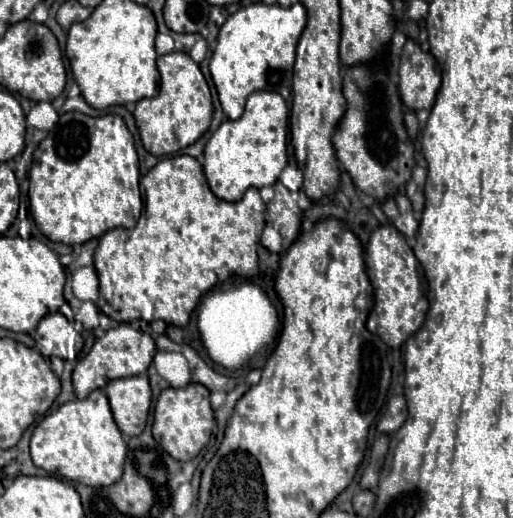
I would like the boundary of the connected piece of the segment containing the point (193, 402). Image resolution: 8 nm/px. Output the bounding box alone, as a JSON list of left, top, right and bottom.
[153,384,215,460]

